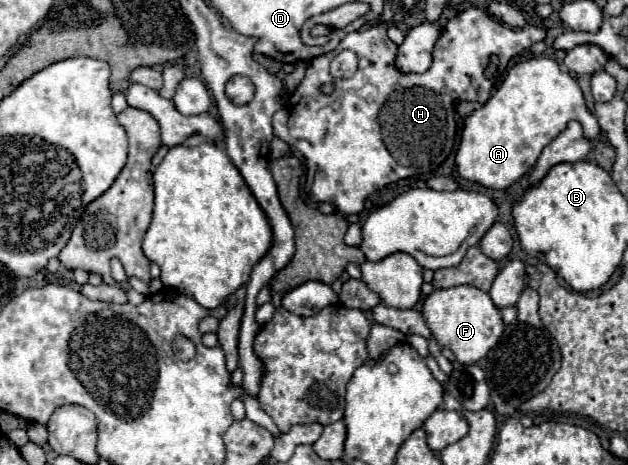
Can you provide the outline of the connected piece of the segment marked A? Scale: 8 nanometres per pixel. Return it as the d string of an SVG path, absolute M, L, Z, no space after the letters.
M529 58L509 68L491 98L463 120L455 166L461 178L485 188L503 190L521 180L537 162L543 148L557 138L569 120L581 122L589 140L599 136L597 118L587 110L579 84L551 58Z

